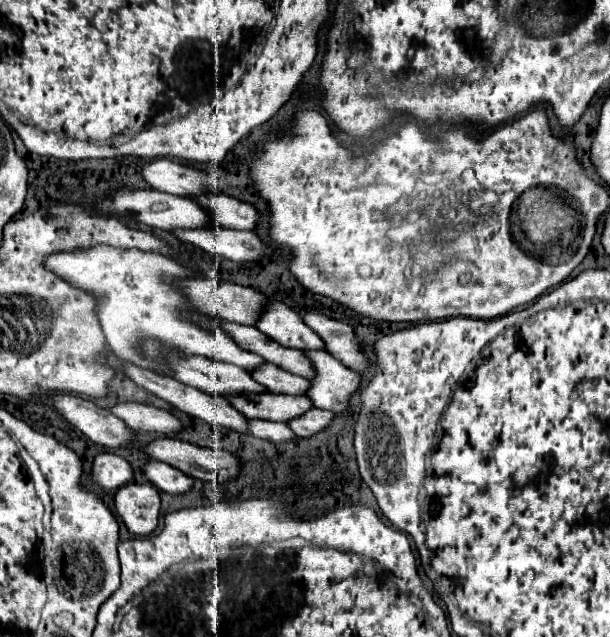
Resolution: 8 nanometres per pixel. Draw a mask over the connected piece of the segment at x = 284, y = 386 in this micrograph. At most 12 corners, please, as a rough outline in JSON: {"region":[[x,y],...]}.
{"region":[[274,364],[252,372],[270,392],[302,396],[308,380]]}

